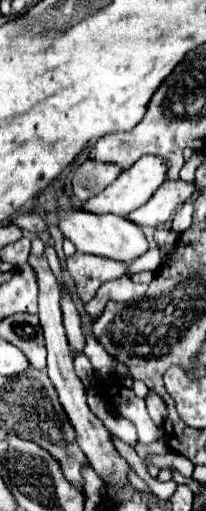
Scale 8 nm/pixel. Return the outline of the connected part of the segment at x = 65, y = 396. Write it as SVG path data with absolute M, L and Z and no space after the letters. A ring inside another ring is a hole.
M30 256L28 262L34 266L36 276L38 276L38 288L40 288L40 298L38 298L38 318L40 318L40 326L44 330L44 340L46 340L46 350L48 350L48 366L46 366L46 374L50 378L50 382L54 384L60 404L66 410L66 416L70 420L70 424L74 426L76 432L76 442L80 446L80 450L86 454L90 466L96 470L96 474L102 478L104 486L112 486L118 492L124 490L124 486L128 484L128 472L130 466L126 464L126 460L120 456L120 452L114 448L112 440L110 440L110 432L104 428L104 424L90 412L88 404L86 404L86 390L84 384L80 382L80 378L74 374L74 364L72 364L72 352L66 340L66 332L62 326L62 312L60 312L60 284L56 282L56 278L52 276L46 258L34 258Z

